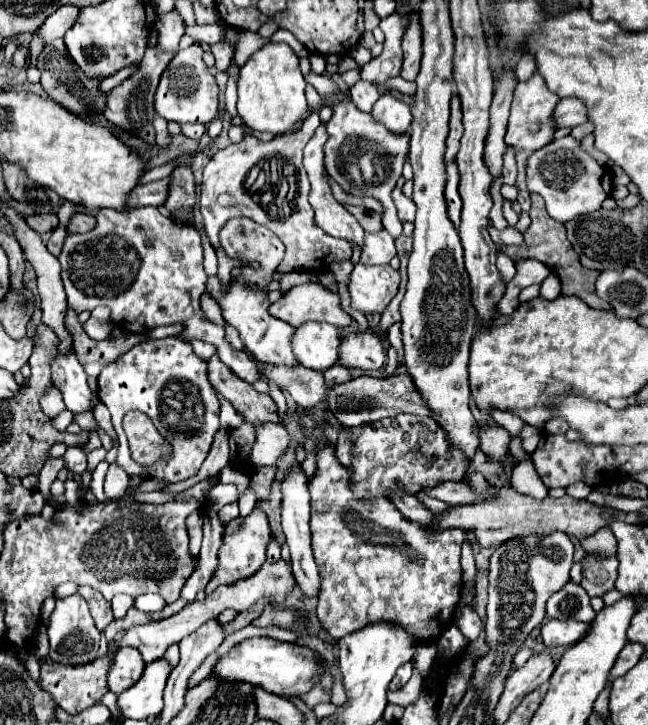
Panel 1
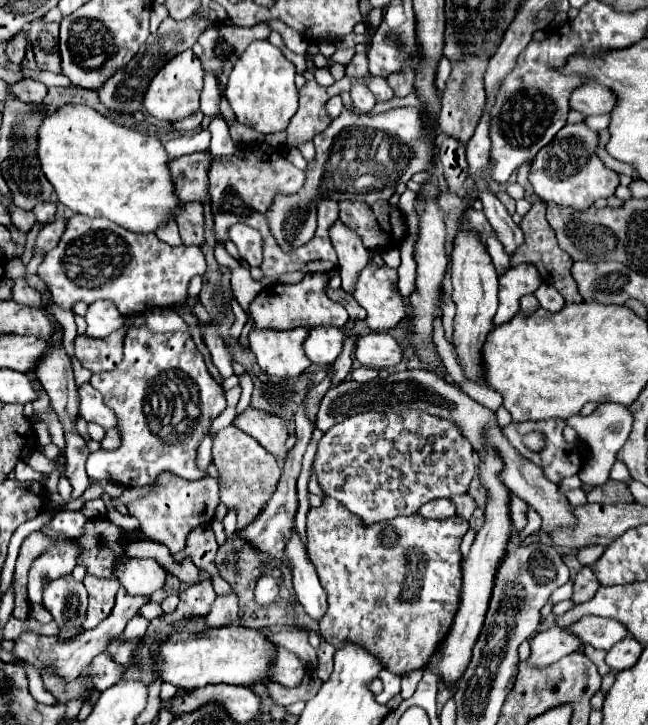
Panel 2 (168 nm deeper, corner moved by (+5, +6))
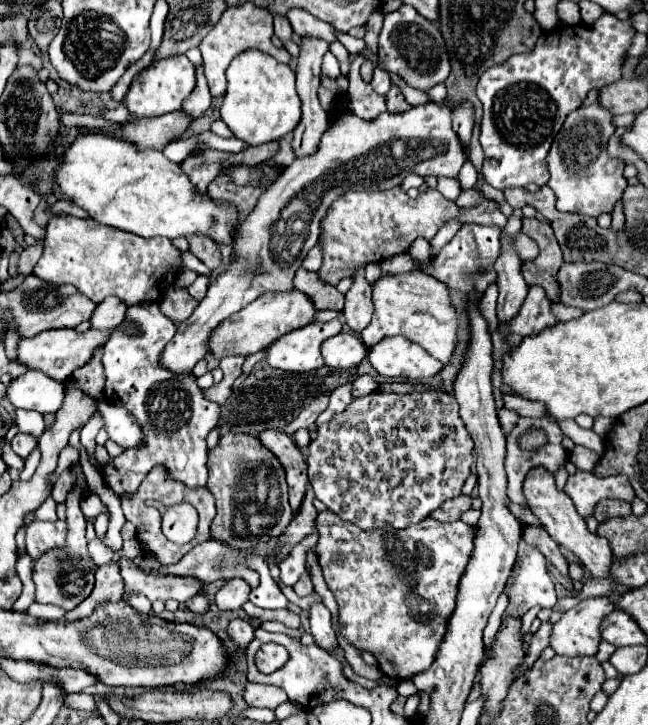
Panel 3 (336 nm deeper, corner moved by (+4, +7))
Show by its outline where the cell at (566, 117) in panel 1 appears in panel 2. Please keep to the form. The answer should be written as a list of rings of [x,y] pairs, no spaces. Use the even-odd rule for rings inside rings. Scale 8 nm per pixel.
[[[582,85],[570,95],[570,109],[580,111],[582,115],[602,115],[612,111],[616,105],[614,95],[604,85]]]

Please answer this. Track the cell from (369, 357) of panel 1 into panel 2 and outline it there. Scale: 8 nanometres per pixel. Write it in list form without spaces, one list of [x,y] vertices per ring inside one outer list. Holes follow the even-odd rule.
[[[370,333],[358,339],[356,359],[374,369],[388,369],[400,363],[402,349],[388,333]]]

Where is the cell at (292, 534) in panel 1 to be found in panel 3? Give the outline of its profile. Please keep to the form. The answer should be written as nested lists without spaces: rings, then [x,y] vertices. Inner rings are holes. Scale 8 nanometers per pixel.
[[[313,604],[309,612],[311,620],[311,634],[315,638],[315,644],[327,652],[335,652],[339,648],[335,632],[331,628],[331,614],[323,604]]]

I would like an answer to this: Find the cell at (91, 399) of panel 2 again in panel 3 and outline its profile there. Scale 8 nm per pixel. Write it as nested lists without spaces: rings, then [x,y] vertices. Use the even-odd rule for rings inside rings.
[[[105,400],[97,402],[97,410],[105,420],[105,430],[113,442],[123,448],[135,448],[143,444],[143,432],[137,426],[135,418],[127,414],[123,406],[113,406]]]

